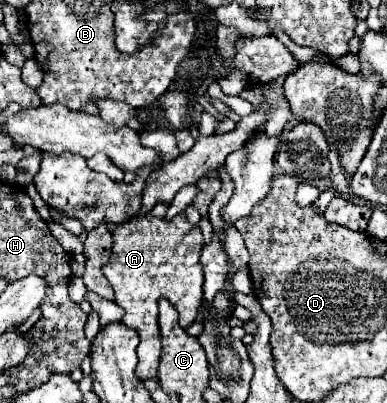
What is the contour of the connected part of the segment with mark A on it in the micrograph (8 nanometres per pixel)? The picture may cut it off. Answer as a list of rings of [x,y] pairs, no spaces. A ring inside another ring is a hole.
[[[158,204],[142,218],[134,216],[128,222],[114,226],[114,246],[108,264],[102,268],[110,286],[114,288],[114,302],[124,308],[122,324],[128,328],[136,328],[140,336],[138,344],[138,380],[156,378],[158,362],[160,362],[160,336],[156,324],[158,298],[166,298],[180,314],[180,326],[188,328],[196,322],[200,306],[202,306],[202,268],[198,256],[202,252],[202,232],[198,226],[192,226],[184,220],[184,214],[174,216],[172,220],[164,220],[168,204]]]

